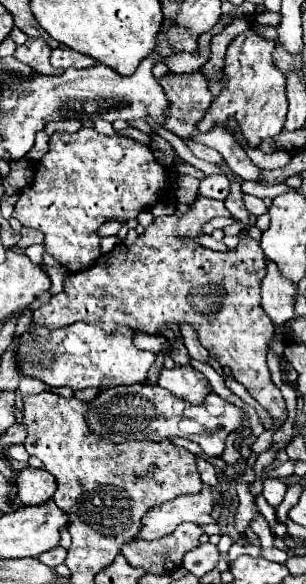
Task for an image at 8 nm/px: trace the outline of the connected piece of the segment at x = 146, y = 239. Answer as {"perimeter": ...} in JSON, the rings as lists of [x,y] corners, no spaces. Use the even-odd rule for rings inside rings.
{"perimeter":[[[197,197],[191,205],[191,211],[177,217],[157,217],[143,235],[135,243],[121,243],[111,253],[97,259],[97,263],[85,271],[69,273],[69,279],[65,279],[65,289],[51,297],[51,301],[43,307],[39,307],[33,313],[33,323],[47,327],[47,329],[59,329],[65,325],[71,325],[75,321],[83,321],[89,325],[97,325],[107,333],[113,333],[117,327],[125,325],[129,329],[137,329],[143,333],[157,333],[165,327],[167,321],[171,323],[189,323],[195,327],[201,345],[209,351],[209,355],[221,365],[229,367],[235,381],[247,387],[251,391],[253,399],[269,413],[273,419],[281,419],[285,415],[285,399],[281,391],[273,385],[271,373],[267,367],[267,349],[273,339],[275,327],[267,313],[261,307],[261,281],[267,273],[265,255],[261,251],[259,241],[252,238],[241,239],[239,247],[227,253],[217,253],[205,247],[199,247],[191,241],[191,237],[201,235],[201,219],[199,211],[205,209],[205,203],[213,203],[213,199]],[[187,235],[185,241],[181,237]]]}

